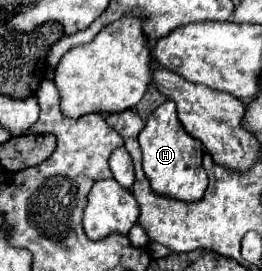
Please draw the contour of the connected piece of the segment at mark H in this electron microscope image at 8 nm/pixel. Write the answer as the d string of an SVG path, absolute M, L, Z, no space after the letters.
M164 101L146 121L146 127L140 131L140 149L144 155L142 169L154 193L180 199L180 201L198 201L202 199L208 177L202 167L202 143L190 137L176 117L176 105L172 101Z

